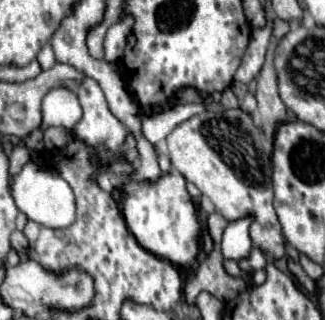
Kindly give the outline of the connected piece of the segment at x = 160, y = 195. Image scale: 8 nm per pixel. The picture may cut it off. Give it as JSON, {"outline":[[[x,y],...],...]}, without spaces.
{"outline":[[[171,171],[163,173],[155,183],[123,183],[119,191],[123,195],[121,213],[139,245],[187,271],[187,279],[191,279],[199,267],[197,255],[201,251],[201,221],[197,217],[197,205],[187,193],[185,183],[187,181],[179,171]]]}

